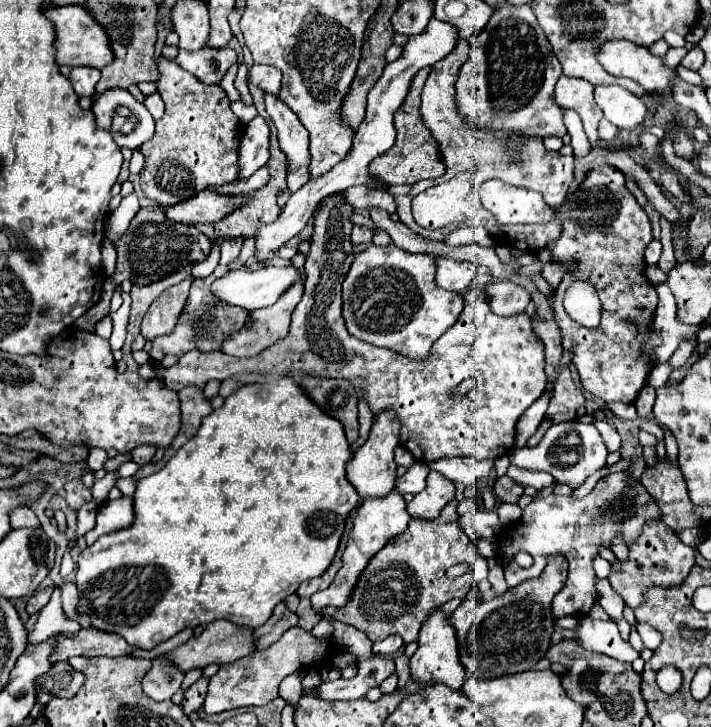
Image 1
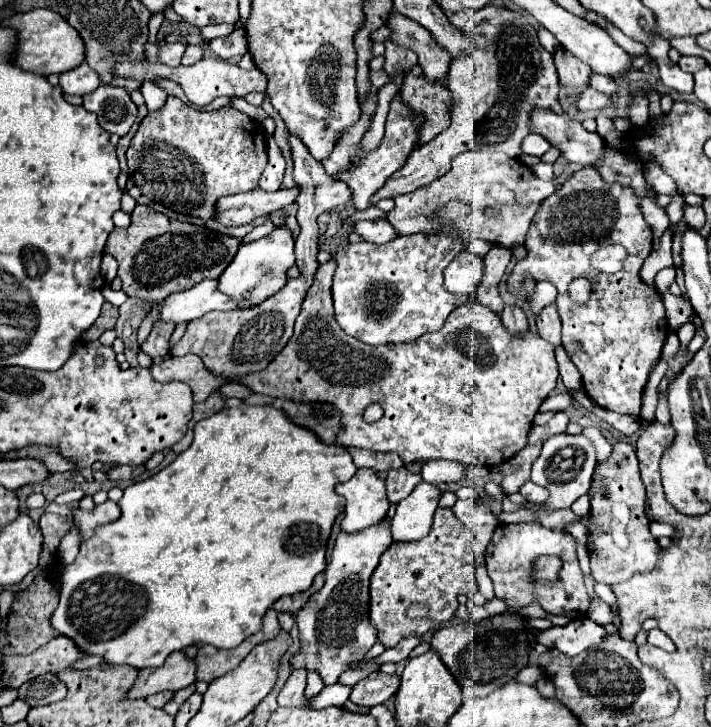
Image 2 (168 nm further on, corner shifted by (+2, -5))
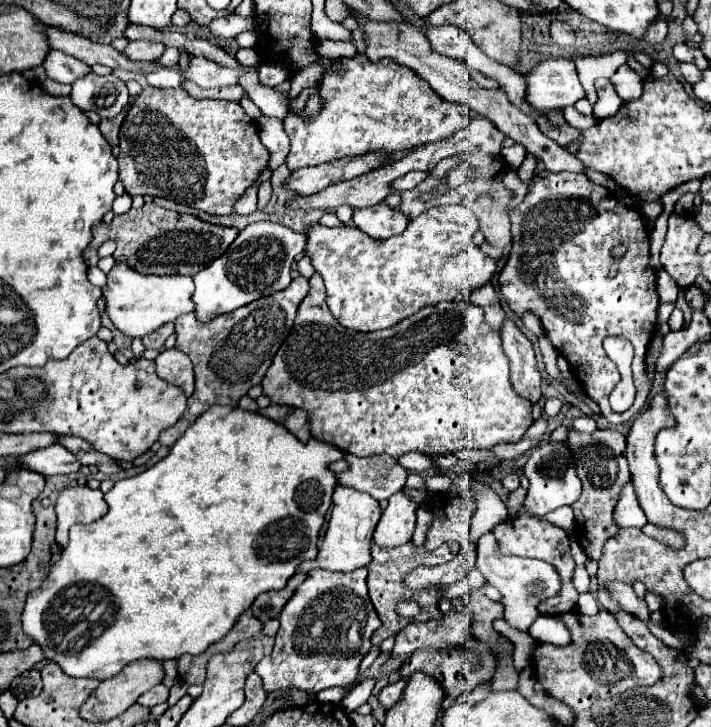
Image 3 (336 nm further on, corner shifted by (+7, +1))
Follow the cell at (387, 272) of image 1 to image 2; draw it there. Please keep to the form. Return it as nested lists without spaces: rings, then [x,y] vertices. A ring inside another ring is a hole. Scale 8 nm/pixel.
[[[429,232],[429,234],[409,234],[399,236],[393,242],[383,246],[371,242],[339,242],[333,258],[337,262],[337,270],[333,276],[333,308],[335,320],[339,326],[353,338],[365,344],[399,344],[399,342],[413,342],[427,332],[435,332],[443,326],[445,318],[461,304],[467,302],[467,296],[451,294],[444,287],[443,273],[449,262],[469,248],[469,242],[455,232]]]

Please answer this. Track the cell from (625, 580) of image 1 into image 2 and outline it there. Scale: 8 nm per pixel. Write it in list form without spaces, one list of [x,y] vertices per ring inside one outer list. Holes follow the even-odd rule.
[[[617,442],[611,450],[611,456],[603,462],[597,462],[589,490],[589,502],[589,516],[595,524],[587,540],[593,578],[613,586],[629,580],[637,572],[653,570],[661,548],[649,532],[649,520],[645,516],[645,488],[639,476],[635,448],[631,444]]]

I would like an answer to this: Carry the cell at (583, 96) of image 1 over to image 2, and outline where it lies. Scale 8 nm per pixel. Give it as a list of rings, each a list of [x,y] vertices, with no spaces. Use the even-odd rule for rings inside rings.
[[[557,46],[555,50],[555,66],[559,72],[559,80],[565,88],[565,92],[571,96],[575,92],[581,92],[591,76],[591,68],[583,64],[579,58],[575,58],[571,52],[567,52],[563,46]]]

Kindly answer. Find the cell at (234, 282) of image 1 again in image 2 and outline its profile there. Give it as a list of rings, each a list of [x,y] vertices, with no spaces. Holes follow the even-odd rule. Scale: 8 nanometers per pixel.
[[[203,280],[189,290],[173,292],[161,302],[143,300],[141,306],[145,308],[145,316],[149,316],[157,308],[157,322],[161,320],[171,324],[189,322],[213,310],[237,310],[237,304],[217,290],[217,280]]]

